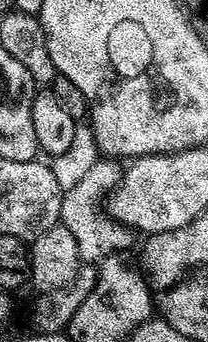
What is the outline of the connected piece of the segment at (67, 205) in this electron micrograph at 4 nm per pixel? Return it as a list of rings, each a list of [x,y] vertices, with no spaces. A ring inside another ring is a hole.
[[[117,160],[101,161],[105,162],[95,163],[70,190],[68,187],[61,195],[61,222],[71,232],[71,236],[75,236],[75,244],[79,244],[81,257],[85,260],[100,260],[109,254],[120,254],[134,249],[134,231],[122,222],[117,222],[103,209],[107,195],[121,180],[122,163]]]

